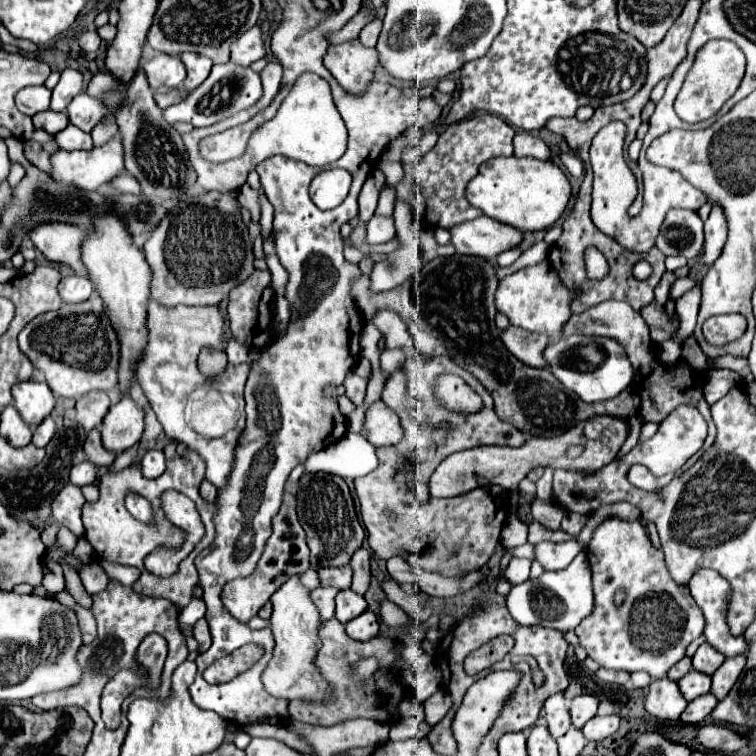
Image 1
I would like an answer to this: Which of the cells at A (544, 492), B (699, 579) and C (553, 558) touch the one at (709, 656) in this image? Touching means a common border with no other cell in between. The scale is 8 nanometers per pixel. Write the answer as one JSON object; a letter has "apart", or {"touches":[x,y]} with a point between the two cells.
{"A":"apart","B":{"touches":[716,649]},"C":"apart"}

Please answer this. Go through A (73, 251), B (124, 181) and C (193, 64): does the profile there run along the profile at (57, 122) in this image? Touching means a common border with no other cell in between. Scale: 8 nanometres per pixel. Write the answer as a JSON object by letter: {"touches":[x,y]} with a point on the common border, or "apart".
{"A":"apart","B":"apart","C":"apart"}

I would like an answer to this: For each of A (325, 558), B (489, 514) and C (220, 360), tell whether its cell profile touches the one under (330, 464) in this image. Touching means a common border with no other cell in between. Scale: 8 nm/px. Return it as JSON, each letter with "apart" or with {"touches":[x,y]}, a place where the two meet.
{"A":{"touches":[325,473]},"B":{"touches":[374,468]},"C":"apart"}

